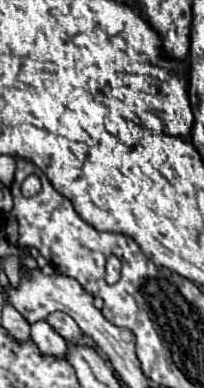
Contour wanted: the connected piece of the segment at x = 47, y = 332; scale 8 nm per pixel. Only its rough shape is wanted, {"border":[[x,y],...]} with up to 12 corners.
{"border":[[46,320],[30,336],[42,354],[66,356],[64,338]]}

